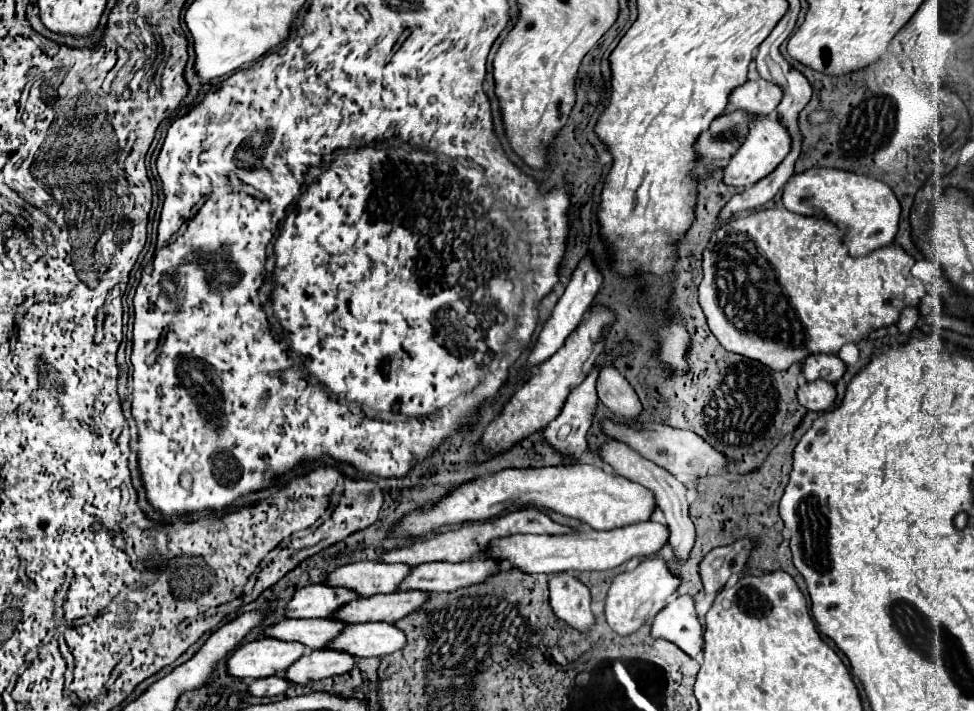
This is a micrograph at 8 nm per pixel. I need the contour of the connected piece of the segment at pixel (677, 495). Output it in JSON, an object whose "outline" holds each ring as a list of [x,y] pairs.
{"outline":[[[605,440],[605,442],[601,444],[601,448],[599,448],[599,456],[601,456],[601,460],[603,460],[605,464],[609,464],[609,466],[615,470],[615,474],[619,474],[619,476],[623,476],[623,478],[627,478],[627,480],[631,480],[631,482],[637,482],[637,484],[649,488],[649,490],[655,494],[657,504],[659,504],[659,508],[663,510],[663,514],[665,514],[665,518],[667,518],[667,526],[669,526],[669,530],[671,530],[671,534],[669,534],[669,544],[675,548],[675,554],[677,554],[681,560],[685,560],[685,558],[689,556],[691,548],[693,548],[693,542],[695,542],[695,528],[693,528],[693,522],[689,520],[689,514],[687,514],[687,510],[689,510],[687,488],[685,488],[677,478],[673,478],[665,468],[661,468],[661,466],[657,466],[655,462],[643,458],[641,454],[637,454],[633,448],[629,448],[629,446],[623,444],[623,442]]]}

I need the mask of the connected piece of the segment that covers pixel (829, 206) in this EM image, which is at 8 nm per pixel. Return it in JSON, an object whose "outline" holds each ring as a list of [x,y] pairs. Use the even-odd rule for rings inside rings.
{"outline":[[[811,168],[789,178],[783,186],[783,206],[789,212],[803,216],[819,216],[845,224],[843,241],[851,250],[851,256],[865,256],[875,248],[887,246],[895,240],[901,206],[893,190],[869,176],[861,176],[835,168]]]}

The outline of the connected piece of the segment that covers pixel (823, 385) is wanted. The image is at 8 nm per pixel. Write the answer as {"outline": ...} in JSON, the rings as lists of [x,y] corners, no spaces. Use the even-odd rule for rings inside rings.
{"outline":[[[825,380],[807,382],[807,384],[799,386],[797,398],[799,398],[799,404],[805,406],[807,410],[825,412],[835,402],[835,388],[833,388],[833,384],[829,384]]]}

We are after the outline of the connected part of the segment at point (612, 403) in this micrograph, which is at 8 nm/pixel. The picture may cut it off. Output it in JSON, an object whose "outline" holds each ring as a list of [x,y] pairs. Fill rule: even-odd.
{"outline":[[[603,364],[597,378],[597,394],[599,400],[619,418],[631,422],[641,412],[641,402],[635,396],[631,384],[619,374],[617,368]]]}

